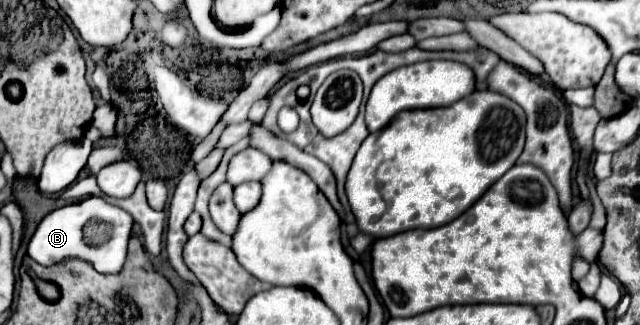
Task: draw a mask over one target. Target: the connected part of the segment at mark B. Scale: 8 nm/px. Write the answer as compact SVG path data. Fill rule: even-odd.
M87 197L79 203L65 205L51 211L37 227L27 253L39 265L55 265L65 259L83 259L103 275L115 275L123 269L127 257L127 243L131 237L133 217L103 197ZM87 245L87 249L83 249Z

